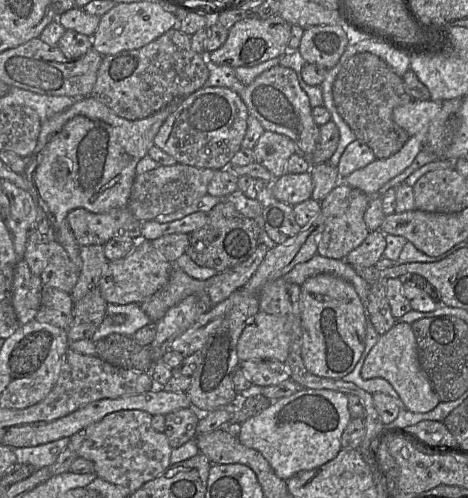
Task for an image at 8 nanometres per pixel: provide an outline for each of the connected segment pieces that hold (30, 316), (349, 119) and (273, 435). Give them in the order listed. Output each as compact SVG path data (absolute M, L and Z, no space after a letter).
M24 259L16 263L12 284L12 305L21 324L35 320L41 303L42 282Z
M369 52L352 56L338 73L332 86L333 101L337 112L348 124L356 138L364 141L377 159L388 158L397 153L410 138L406 130L398 126L393 118L393 109L411 100L404 89L403 79L397 75L382 59Z
M302 389L273 401L259 414L241 424L239 441L262 454L275 474L287 481L301 471L315 469L334 459L341 447L341 436L352 419L348 395L327 389Z

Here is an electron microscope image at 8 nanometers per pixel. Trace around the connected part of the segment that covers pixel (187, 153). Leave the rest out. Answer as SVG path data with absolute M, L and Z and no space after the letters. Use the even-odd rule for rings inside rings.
M203 87L180 101L159 129L154 145L180 164L226 169L232 157L242 148L248 116L247 106L238 93L224 87Z

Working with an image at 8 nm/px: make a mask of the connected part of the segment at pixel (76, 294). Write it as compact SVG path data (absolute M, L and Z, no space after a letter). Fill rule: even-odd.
M102 245L81 246L80 257L82 267L78 281L70 293L73 302L83 298L92 289L98 289L99 281L108 263Z

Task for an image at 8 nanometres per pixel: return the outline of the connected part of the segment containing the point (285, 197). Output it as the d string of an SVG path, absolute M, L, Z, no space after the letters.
M309 172L301 174L287 173L275 179L268 187L268 197L291 206L311 198L313 181Z

